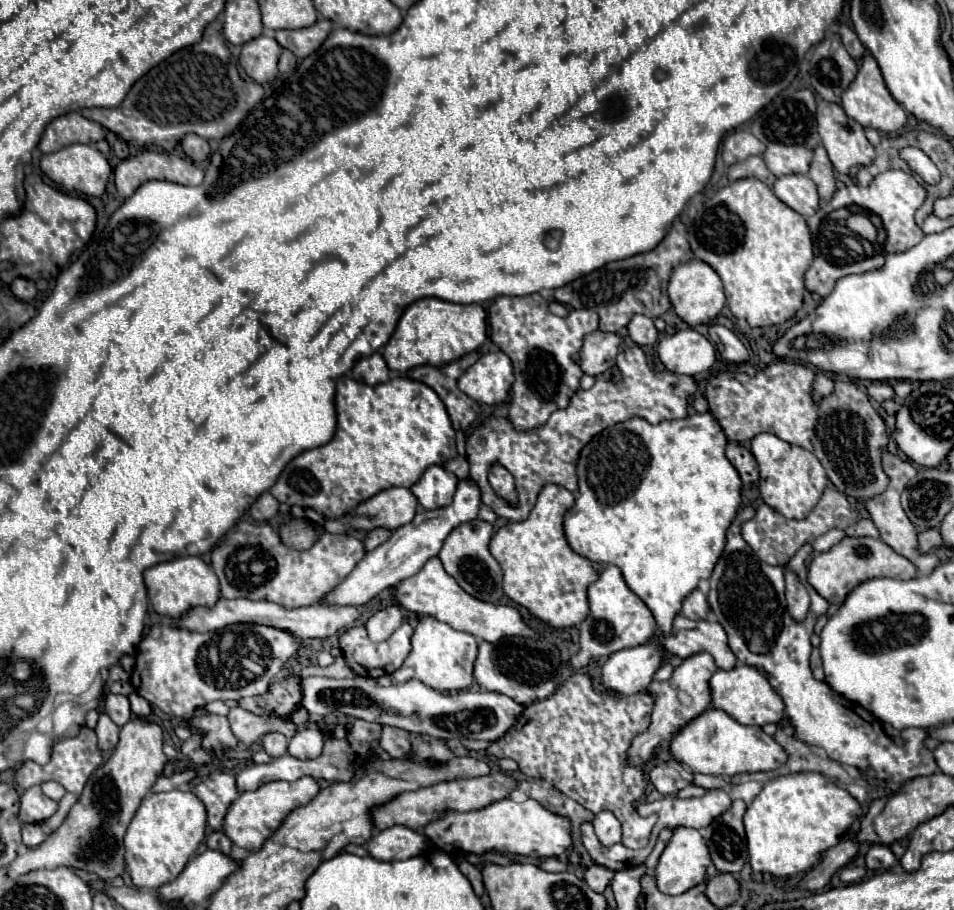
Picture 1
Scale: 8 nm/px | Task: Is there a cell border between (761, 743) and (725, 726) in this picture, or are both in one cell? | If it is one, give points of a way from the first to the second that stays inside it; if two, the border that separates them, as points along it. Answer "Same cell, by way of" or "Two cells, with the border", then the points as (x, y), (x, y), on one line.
Same cell, by way of (741, 739)

